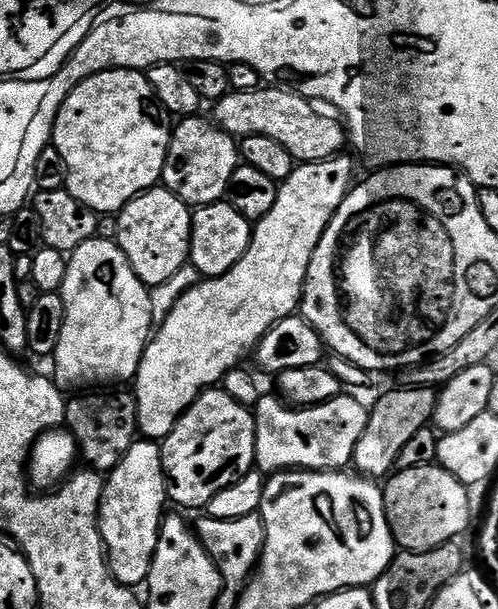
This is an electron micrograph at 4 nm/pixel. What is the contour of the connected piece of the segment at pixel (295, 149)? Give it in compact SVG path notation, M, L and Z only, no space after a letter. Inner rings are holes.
M260 88L257 90L232 90L230 94L214 103L213 121L225 133L242 140L249 136L269 136L269 140L277 140L285 152L295 158L296 163L323 162L340 153L343 141L349 135L344 123L338 117L330 118L318 110L312 99L296 94L290 88Z

